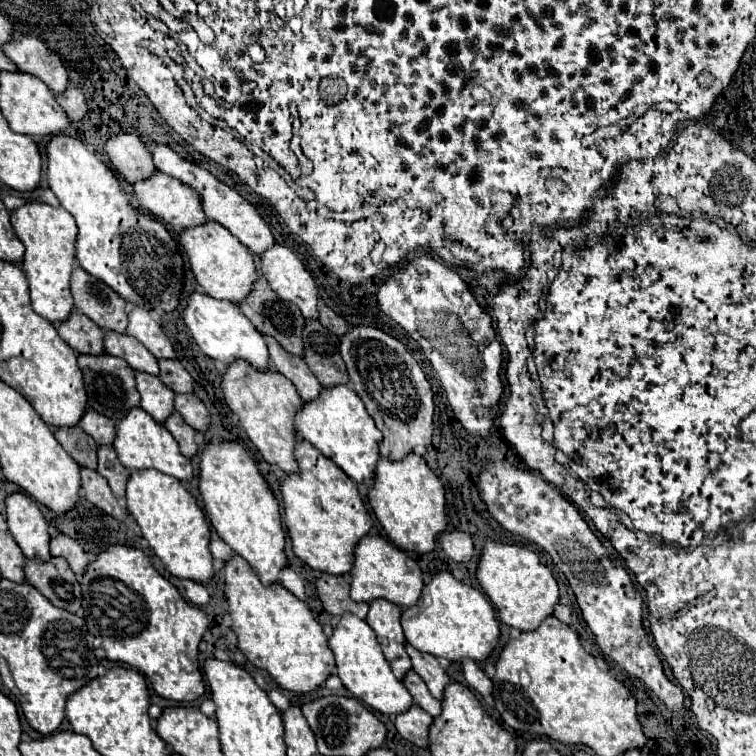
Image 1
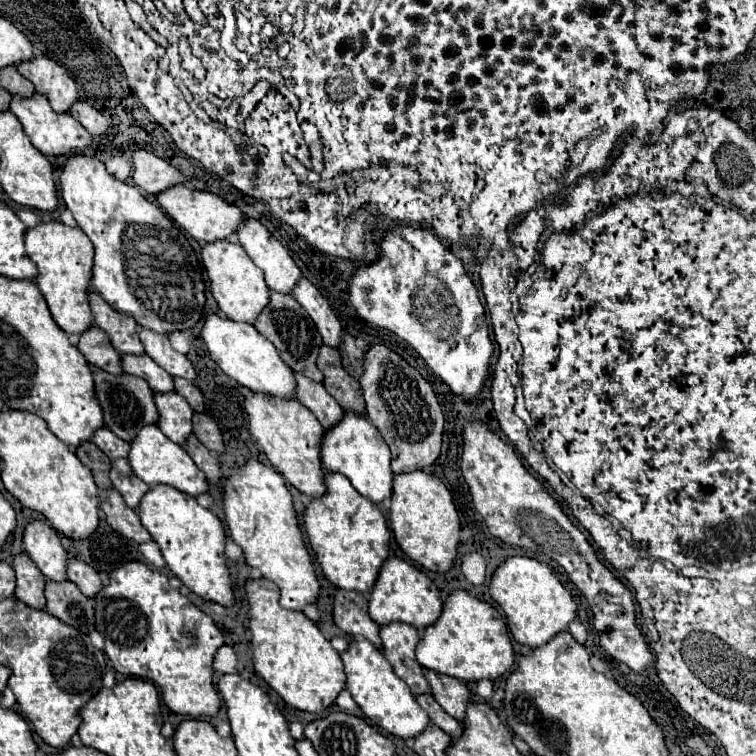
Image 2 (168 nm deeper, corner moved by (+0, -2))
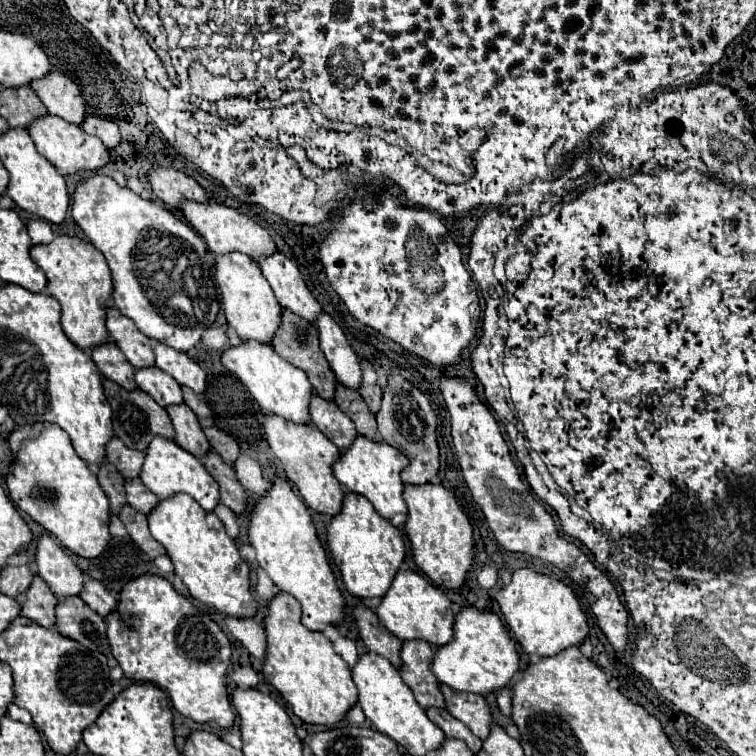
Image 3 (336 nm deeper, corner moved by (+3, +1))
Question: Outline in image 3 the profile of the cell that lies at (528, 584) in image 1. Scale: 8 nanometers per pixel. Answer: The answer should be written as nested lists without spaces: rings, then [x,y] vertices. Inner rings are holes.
[[[526,568],[516,570],[512,574],[512,582],[498,590],[496,602],[500,604],[514,638],[526,654],[536,654],[542,658],[556,656],[556,652],[562,652],[570,646],[580,646],[588,638],[588,620],[572,590],[560,580]]]

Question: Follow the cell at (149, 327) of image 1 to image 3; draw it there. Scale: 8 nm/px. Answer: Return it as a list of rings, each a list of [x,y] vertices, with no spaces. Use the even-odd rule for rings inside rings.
[[[160,342],[154,344],[154,354],[156,354],[156,366],[166,374],[170,374],[180,386],[188,386],[196,394],[204,392],[206,372],[192,358]]]

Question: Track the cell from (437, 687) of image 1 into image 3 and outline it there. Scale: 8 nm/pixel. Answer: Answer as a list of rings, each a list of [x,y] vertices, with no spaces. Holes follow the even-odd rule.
[[[442,686],[442,692],[446,698],[448,712],[462,720],[480,740],[486,740],[490,728],[494,726],[490,704],[482,696],[474,696],[470,692],[458,692],[456,696],[456,692],[446,686]]]

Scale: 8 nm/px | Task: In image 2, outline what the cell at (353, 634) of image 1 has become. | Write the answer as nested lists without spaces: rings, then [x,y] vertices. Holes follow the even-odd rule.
[[[353,639],[349,649],[341,653],[341,661],[345,665],[347,689],[351,697],[375,725],[397,737],[415,737],[429,725],[429,717],[415,701],[409,687],[395,675],[381,649],[377,649],[373,643],[367,639]]]

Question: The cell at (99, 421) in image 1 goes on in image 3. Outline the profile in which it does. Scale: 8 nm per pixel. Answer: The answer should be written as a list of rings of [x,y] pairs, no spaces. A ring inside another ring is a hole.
[[[112,438],[108,442],[108,454],[106,454],[106,460],[110,464],[114,464],[118,468],[118,472],[126,478],[126,480],[132,480],[132,478],[138,478],[140,476],[140,470],[142,470],[142,464],[144,464],[144,456],[142,452],[138,450],[130,450],[122,444],[122,440]]]

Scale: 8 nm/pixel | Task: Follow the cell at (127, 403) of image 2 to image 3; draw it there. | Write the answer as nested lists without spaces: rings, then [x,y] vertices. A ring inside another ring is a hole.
[[[104,380],[104,394],[106,394],[106,398],[108,398],[110,406],[112,406],[112,412],[114,412],[114,418],[112,418],[112,422],[114,422],[114,434],[128,448],[146,452],[146,448],[150,444],[150,438],[154,438],[154,436],[162,436],[162,438],[174,440],[174,428],[172,428],[168,412],[162,406],[158,406],[150,396],[146,396],[146,392],[142,392],[142,390],[126,392],[116,382]]]

